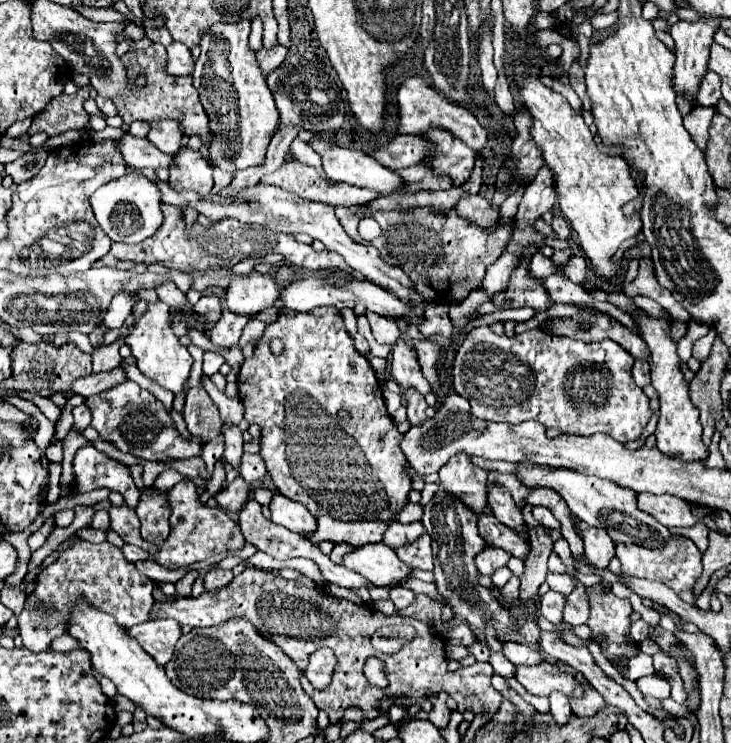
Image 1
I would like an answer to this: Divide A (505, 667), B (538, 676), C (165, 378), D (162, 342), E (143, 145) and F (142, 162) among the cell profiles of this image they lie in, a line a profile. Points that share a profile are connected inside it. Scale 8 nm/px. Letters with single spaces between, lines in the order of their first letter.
A
B
C D
E F

